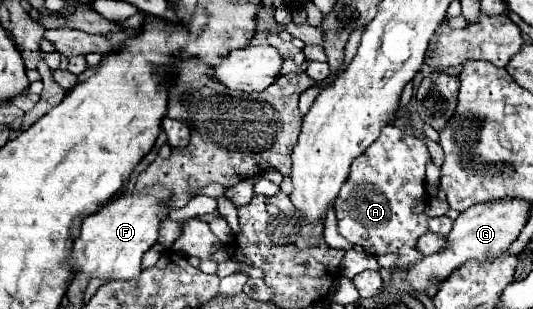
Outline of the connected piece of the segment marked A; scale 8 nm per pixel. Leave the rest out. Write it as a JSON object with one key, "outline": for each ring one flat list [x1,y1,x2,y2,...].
{"outline":[[387,124,381,136,351,164,351,174,343,184,335,214,339,234,351,240,371,256,395,252,399,260,395,266,405,268,413,260,419,260,415,244,419,236,427,232,425,214,425,166,431,162,427,146,413,136,407,136,401,128]]}

